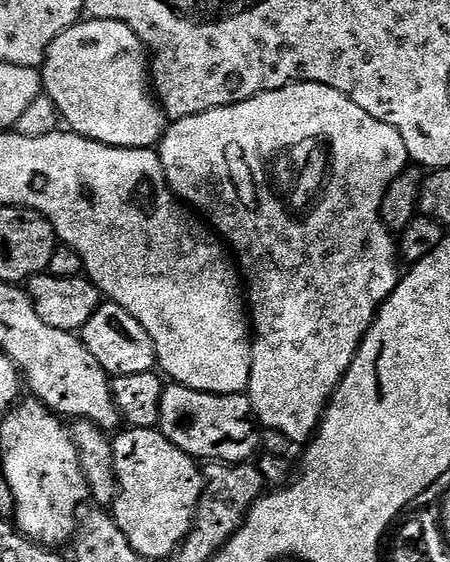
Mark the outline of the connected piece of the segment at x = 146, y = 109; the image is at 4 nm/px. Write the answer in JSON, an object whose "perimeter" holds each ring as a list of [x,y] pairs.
{"perimeter":[[[82,19],[55,42],[49,45],[49,53],[40,69],[44,95],[53,100],[60,119],[65,120],[72,131],[88,140],[103,142],[116,148],[156,149],[165,137],[167,117],[157,103],[151,83],[151,56],[145,43],[123,22],[118,20]]]}

